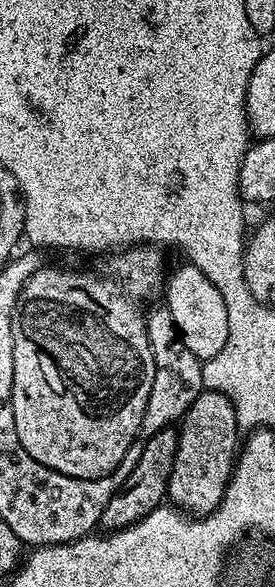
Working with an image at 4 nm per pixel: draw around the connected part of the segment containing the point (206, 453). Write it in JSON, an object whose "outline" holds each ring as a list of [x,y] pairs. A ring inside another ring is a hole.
{"outline":[[[205,389],[197,396],[195,403],[185,412],[179,422],[177,432],[177,450],[175,451],[175,467],[171,467],[171,479],[167,490],[167,497],[182,513],[194,517],[204,517],[206,513],[214,513],[223,499],[229,480],[233,478],[235,462],[239,457],[239,441],[237,445],[239,426],[235,407],[227,395],[214,389]]]}

